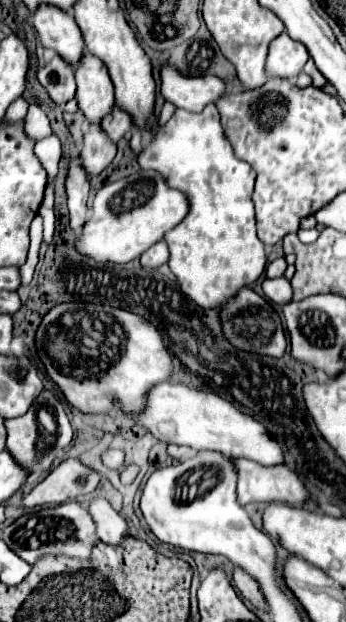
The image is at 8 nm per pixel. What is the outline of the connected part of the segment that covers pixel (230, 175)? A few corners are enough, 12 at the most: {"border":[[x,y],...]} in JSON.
{"border":[[215,105],[177,109],[139,155],[189,193],[169,269],[221,309],[267,263],[255,173]]}

